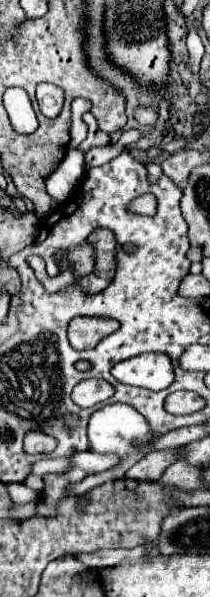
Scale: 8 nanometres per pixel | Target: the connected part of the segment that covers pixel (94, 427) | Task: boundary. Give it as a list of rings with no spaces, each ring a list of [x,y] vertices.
[[[108,404],[90,416],[88,440],[92,452],[112,452],[126,458],[130,452],[144,448],[152,438],[148,422],[128,404]]]

